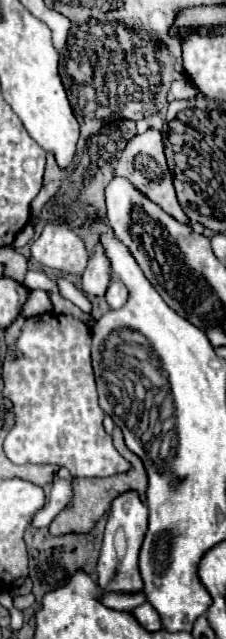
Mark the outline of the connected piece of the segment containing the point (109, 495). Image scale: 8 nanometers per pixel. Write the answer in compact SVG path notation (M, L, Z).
M135 454L135 468L131 468L131 472L119 474L119 476L109 476L109 478L85 478L85 480L73 480L73 488L75 488L75 500L63 510L59 512L51 526L49 532L51 536L61 536L61 534L71 534L71 532L91 532L97 524L97 520L111 508L111 502L129 490L135 490L139 494L139 498L145 502L145 490L147 490L147 472L145 466L141 462L141 458Z

